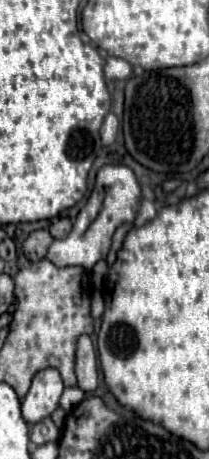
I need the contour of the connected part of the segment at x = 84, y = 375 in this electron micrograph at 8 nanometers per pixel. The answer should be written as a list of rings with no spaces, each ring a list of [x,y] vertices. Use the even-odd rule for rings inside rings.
[[[81,336],[77,342],[75,370],[77,370],[77,386],[83,392],[93,392],[97,388],[99,372],[97,372],[95,350],[93,350],[93,343],[89,336]]]

